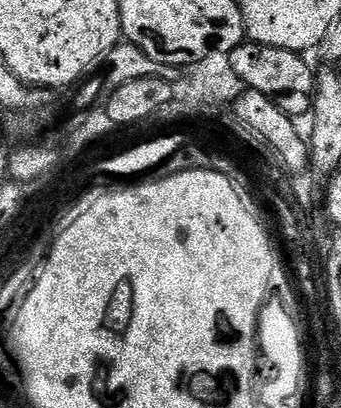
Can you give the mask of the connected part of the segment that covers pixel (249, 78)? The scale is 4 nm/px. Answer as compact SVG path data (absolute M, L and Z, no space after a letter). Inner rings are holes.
M251 41L242 42L228 55L230 69L241 79L243 86L274 98L277 106L292 119L299 119L304 114L307 116L313 106L316 75L304 60L299 53Z

